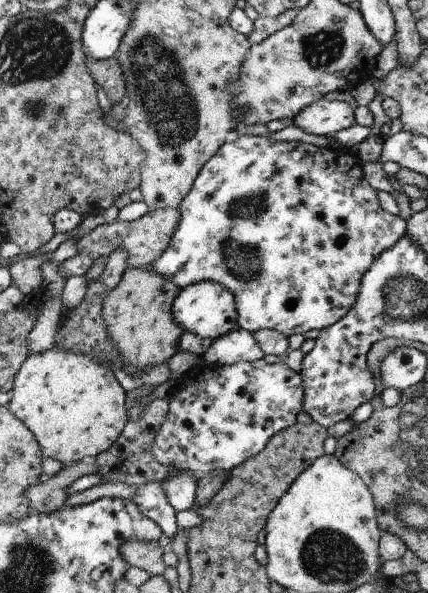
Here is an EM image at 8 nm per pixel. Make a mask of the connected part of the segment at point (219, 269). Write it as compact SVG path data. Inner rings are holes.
M268 135L240 136L230 144L225 143L220 151L212 156L210 162L199 173L190 195L179 205L178 210L182 214L182 219L179 227L176 228L175 236L172 236L171 244L168 244L167 251L160 256L159 260L156 260L156 263L150 264L149 270L154 270L160 276L174 281L181 289L190 287L191 284L218 282L235 294L239 328L250 333L261 329L275 329L288 338L309 330L332 327L332 324L339 323L345 315L348 315L348 312L355 307L356 300L359 299L363 277L371 269L372 264L385 251L388 251L388 248L395 247L406 236L406 222L399 215L394 216L390 212L386 212L378 204L378 198L376 198L378 192L366 182L366 178L362 174L363 162L357 154L351 153L349 149L342 146L318 148L314 144L295 141L276 142L268 137Z

